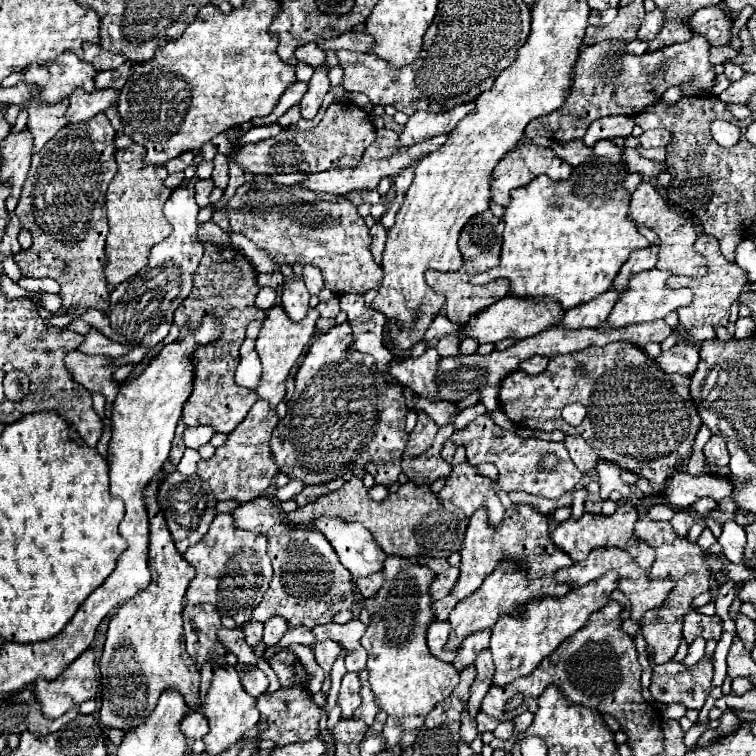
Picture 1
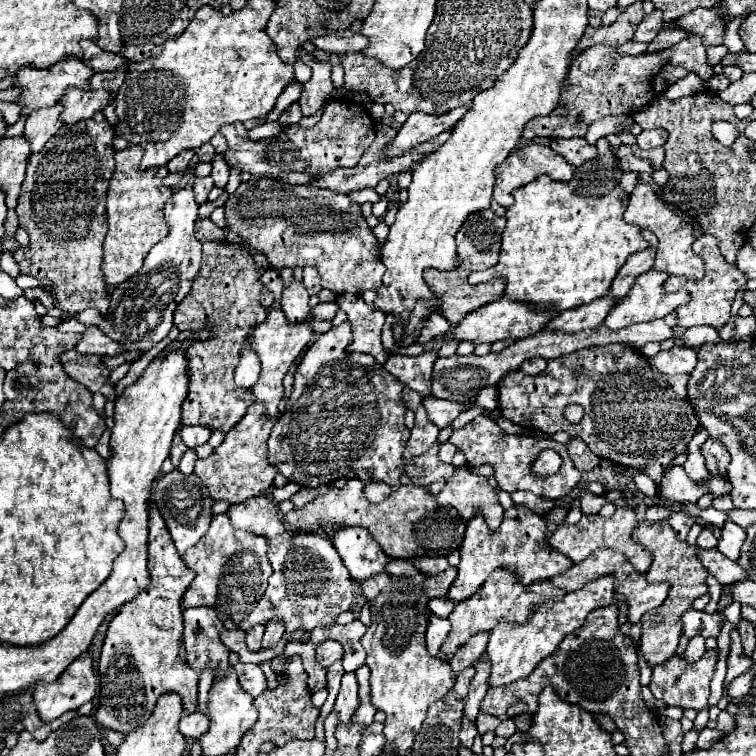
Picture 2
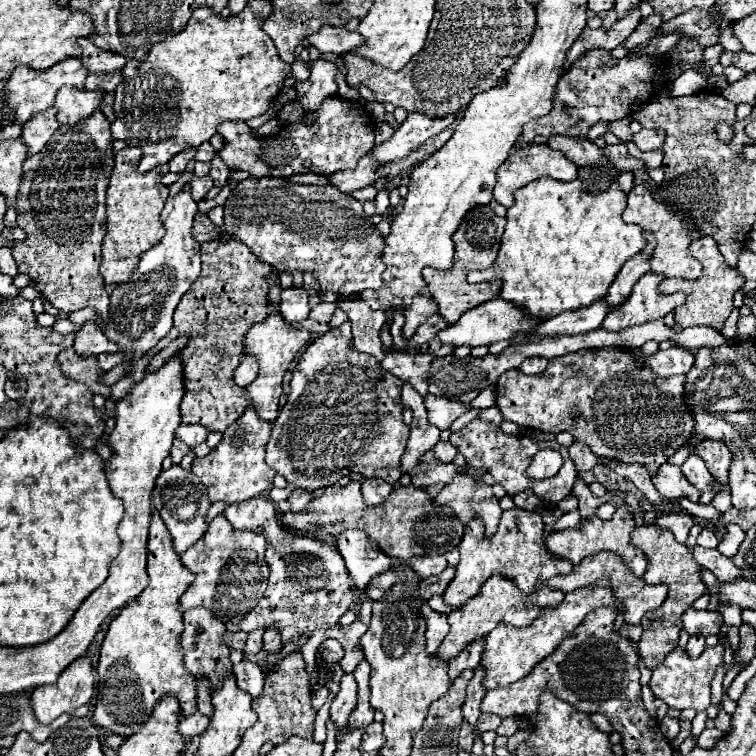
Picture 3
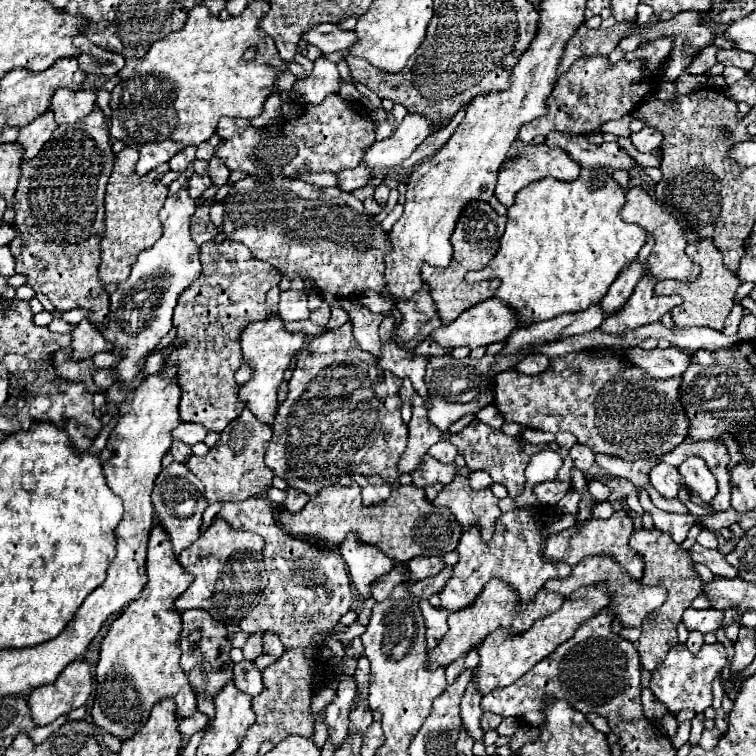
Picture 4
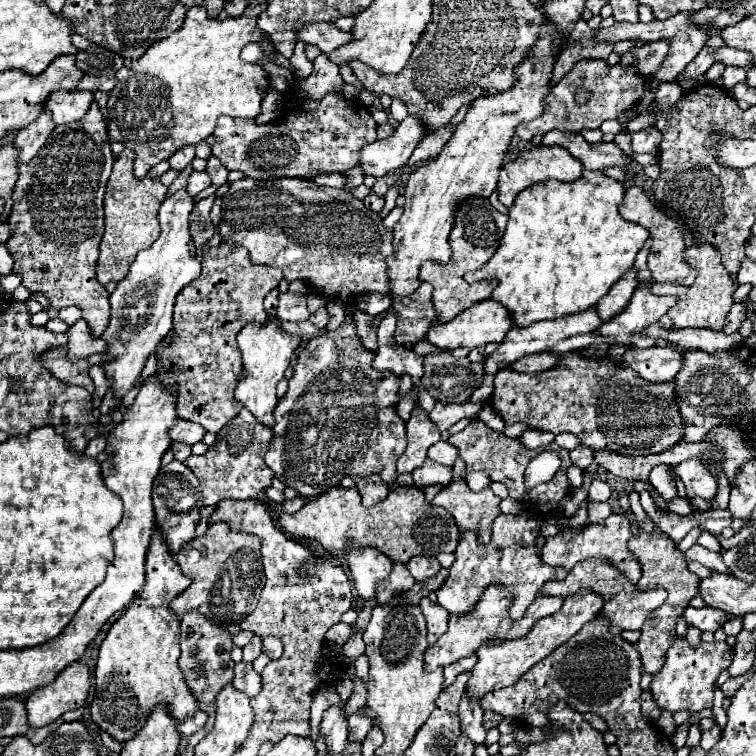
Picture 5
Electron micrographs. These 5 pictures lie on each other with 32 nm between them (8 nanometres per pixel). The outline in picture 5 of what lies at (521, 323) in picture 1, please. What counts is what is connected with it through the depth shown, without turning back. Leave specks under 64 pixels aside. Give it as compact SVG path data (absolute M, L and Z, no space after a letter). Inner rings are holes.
M484 300L480 304L474 304L472 308L464 310L460 316L456 316L452 322L448 324L438 324L434 328L430 328L430 332L426 334L426 340L432 342L436 348L444 350L444 352L452 352L456 348L482 348L488 342L500 342L504 340L504 336L508 334L508 328L512 328L512 318L508 316L508 310L502 304L496 304L496 300Z

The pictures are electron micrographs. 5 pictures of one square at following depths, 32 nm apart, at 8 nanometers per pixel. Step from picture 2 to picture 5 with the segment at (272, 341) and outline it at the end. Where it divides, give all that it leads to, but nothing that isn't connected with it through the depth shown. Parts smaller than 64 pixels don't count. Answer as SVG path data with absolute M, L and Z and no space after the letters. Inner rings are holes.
M268 320L264 324L248 324L238 334L238 346L242 350L242 360L244 360L242 364L248 378L238 382L236 400L240 400L256 416L256 420L266 426L274 424L272 412L278 404L276 384L284 378L284 372L290 366L292 354L300 348L300 344L302 344L302 338L286 334L280 328L280 320Z

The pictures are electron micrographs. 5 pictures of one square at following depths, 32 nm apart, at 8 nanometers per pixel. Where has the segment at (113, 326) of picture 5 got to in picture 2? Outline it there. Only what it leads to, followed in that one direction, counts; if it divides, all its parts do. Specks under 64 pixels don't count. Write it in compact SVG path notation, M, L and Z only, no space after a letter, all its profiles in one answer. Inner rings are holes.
M182 188L172 194L164 206L164 218L170 226L170 234L152 246L144 266L130 280L116 286L116 290L110 294L110 308L106 312L106 318L112 324L108 336L112 340L132 340L136 350L142 352L156 346L170 332L172 314L190 292L202 258L202 242L198 242L194 236L198 204L194 200L192 188Z

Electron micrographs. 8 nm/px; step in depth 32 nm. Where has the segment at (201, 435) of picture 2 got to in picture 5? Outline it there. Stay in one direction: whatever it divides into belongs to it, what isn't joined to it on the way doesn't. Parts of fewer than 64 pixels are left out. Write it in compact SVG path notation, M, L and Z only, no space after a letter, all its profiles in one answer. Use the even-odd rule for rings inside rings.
M178 420L178 424L170 430L170 438L176 442L184 442L184 444L196 444L204 438L206 430L196 424L196 422L186 422L186 420Z

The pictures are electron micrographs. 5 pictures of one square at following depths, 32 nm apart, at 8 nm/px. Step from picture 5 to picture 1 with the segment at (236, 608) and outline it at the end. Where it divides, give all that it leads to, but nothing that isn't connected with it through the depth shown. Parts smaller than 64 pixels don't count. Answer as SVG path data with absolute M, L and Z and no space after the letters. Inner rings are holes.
M230 512L218 514L208 534L184 552L184 558L196 568L196 576L186 590L186 604L214 604L222 616L232 616L238 626L248 622L272 578L266 546L264 536L236 528Z

